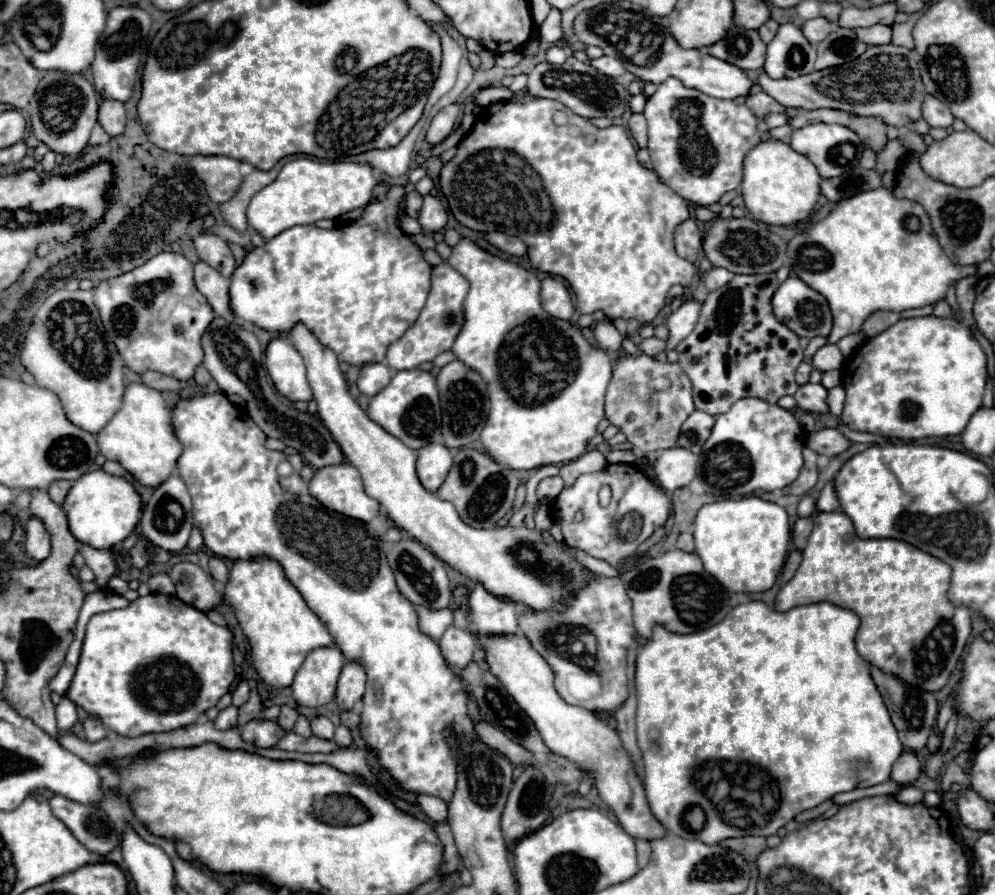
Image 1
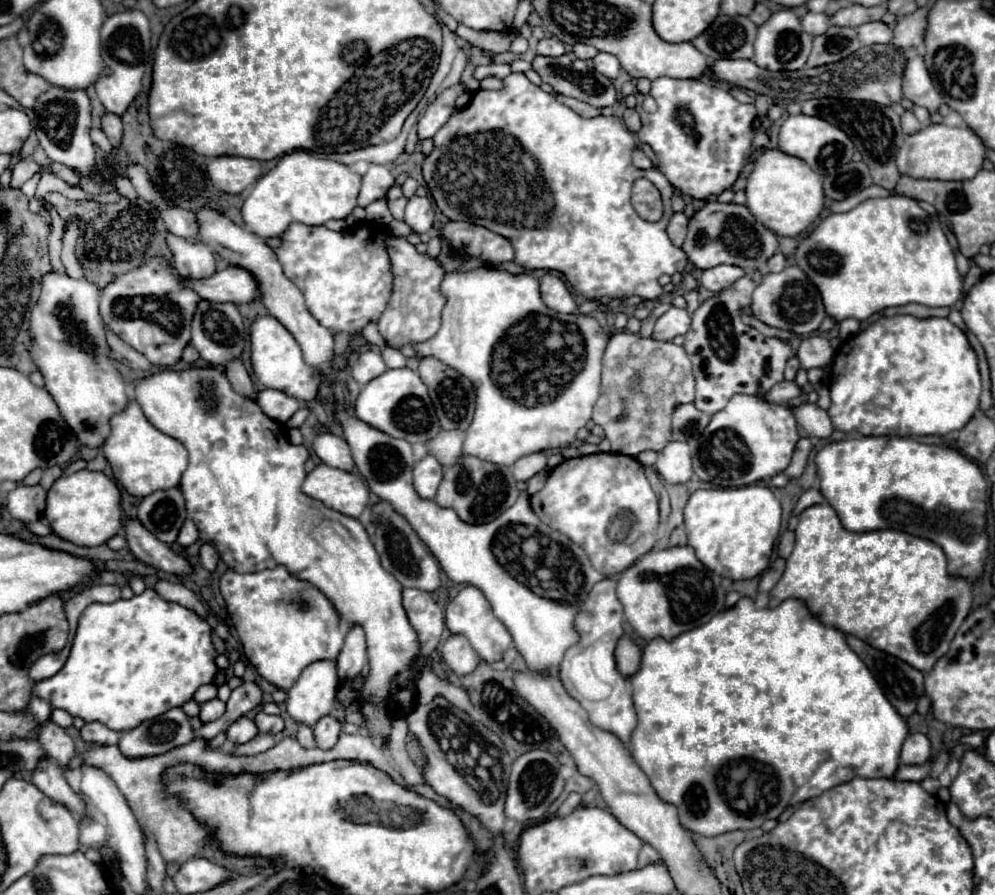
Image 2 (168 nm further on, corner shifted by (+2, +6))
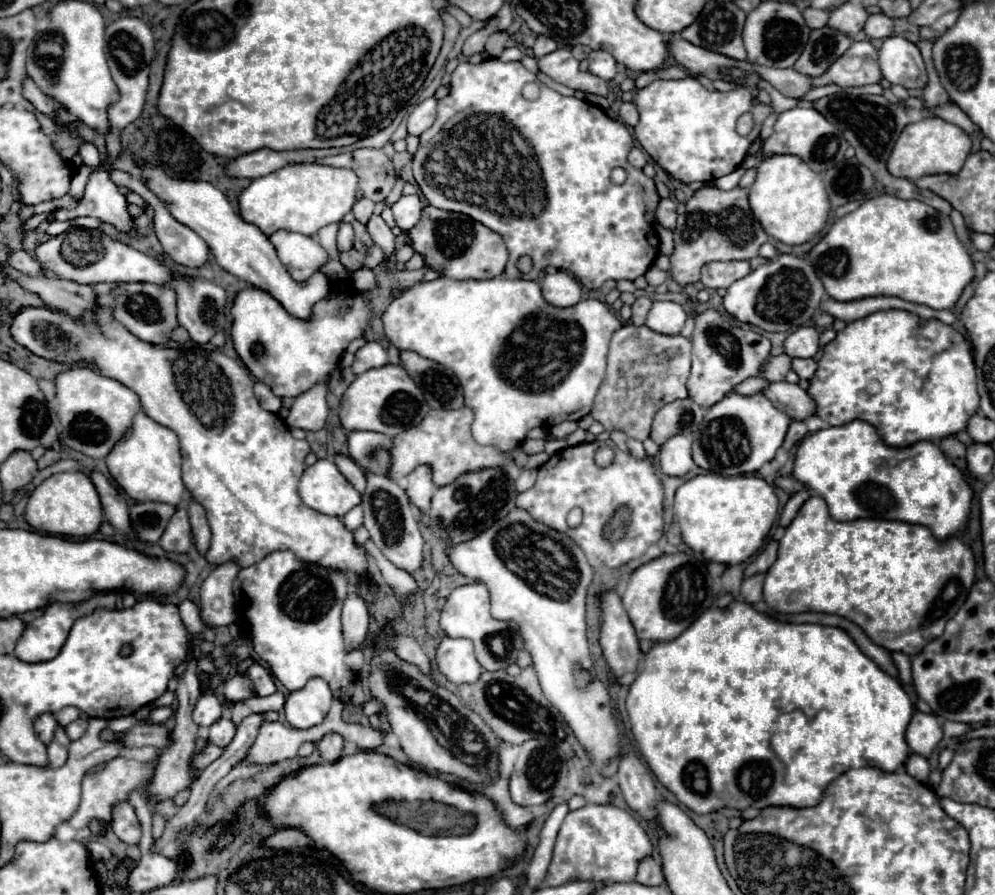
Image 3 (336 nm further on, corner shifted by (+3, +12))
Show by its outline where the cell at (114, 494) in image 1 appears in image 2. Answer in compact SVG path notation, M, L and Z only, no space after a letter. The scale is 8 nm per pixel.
M79 470L55 480L47 492L47 510L43 510L53 534L77 546L101 546L121 528L121 496L113 480L103 472Z

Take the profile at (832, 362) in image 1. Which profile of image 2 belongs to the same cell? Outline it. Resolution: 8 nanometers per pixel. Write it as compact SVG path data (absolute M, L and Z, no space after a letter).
M809 336L809 338L801 340L795 354L799 358L801 368L809 370L809 368L821 368L825 364L831 364L835 350L831 348L829 340L821 338L821 336Z

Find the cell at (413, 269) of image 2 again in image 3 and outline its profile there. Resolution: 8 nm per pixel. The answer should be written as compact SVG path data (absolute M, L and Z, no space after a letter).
M376 214L370 218L370 222L366 224L366 228L368 228L368 234L372 236L374 244L382 248L384 260L390 260L390 258L394 256L394 252L396 252L396 236L392 234L392 230L390 230L390 228L386 226L386 222L384 222L380 216L376 216Z

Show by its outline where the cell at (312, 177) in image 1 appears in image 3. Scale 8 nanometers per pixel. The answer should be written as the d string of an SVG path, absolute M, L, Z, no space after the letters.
M320 162L288 164L272 174L252 180L240 194L240 216L246 222L256 224L266 236L278 230L300 232L306 236L316 234L320 228L342 222L352 210L358 190L358 176L350 168L334 168Z

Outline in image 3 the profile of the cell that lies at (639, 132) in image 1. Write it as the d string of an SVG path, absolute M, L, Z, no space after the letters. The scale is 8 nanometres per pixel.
M624 102L620 106L620 116L622 116L624 124L628 124L628 126L636 126L638 124L638 110L636 110L636 106L632 102Z

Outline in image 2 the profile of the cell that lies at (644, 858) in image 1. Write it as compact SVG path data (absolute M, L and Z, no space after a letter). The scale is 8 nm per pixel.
M643 844L641 854L639 854L639 868L647 866L647 862L661 862L661 856L657 854L657 850L649 844Z

